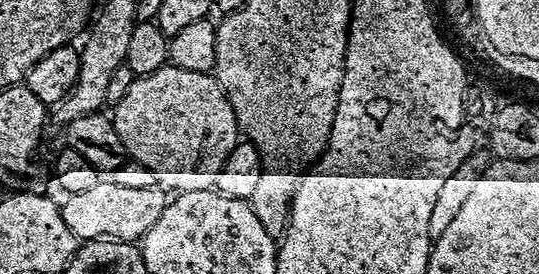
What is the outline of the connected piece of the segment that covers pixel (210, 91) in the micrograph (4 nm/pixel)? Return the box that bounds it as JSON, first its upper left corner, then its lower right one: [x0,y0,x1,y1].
[113,64,241,192]

